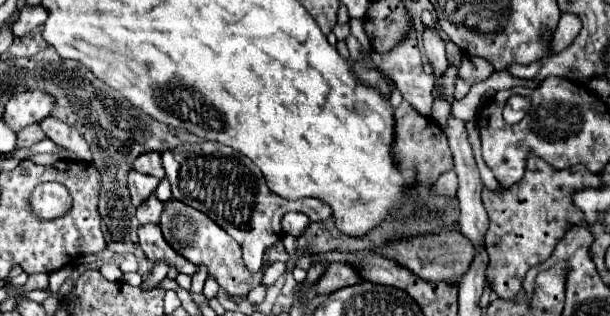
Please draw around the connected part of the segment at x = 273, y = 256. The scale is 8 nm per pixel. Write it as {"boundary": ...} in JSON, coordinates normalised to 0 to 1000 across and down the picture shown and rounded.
{"boundary":[[[454,766],[454,772],[448,772],[448,778],[441,778],[441,785],[434,791],[434,842],[448,835],[448,829],[454,829],[454,823],[461,823],[461,829],[470,829],[470,823],[474,823],[474,804],[467,797],[464,766]]]}

